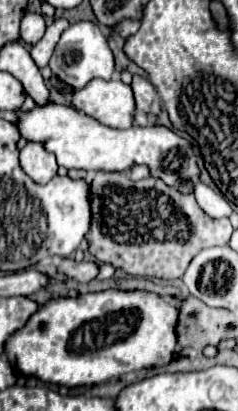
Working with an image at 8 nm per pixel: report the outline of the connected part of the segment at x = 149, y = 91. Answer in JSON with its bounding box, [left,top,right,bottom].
[133,75,161,115]

